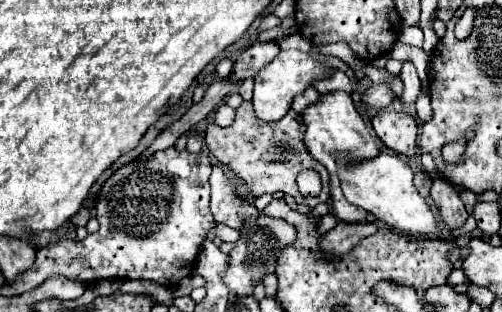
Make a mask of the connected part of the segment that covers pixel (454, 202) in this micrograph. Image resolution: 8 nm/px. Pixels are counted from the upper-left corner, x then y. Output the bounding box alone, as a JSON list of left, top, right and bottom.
[431,180,467,228]

